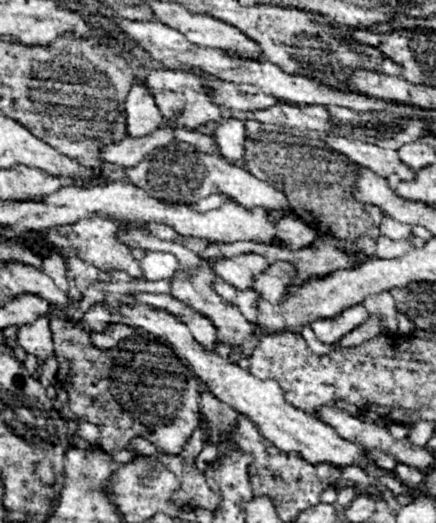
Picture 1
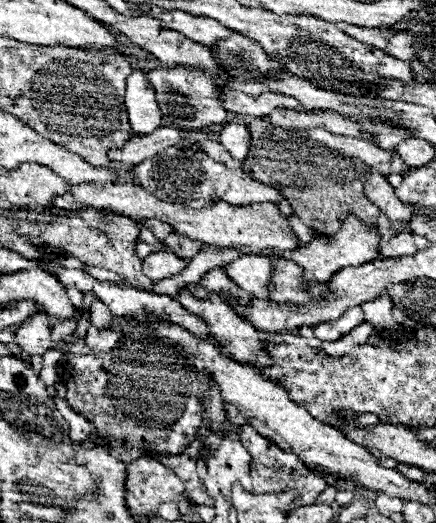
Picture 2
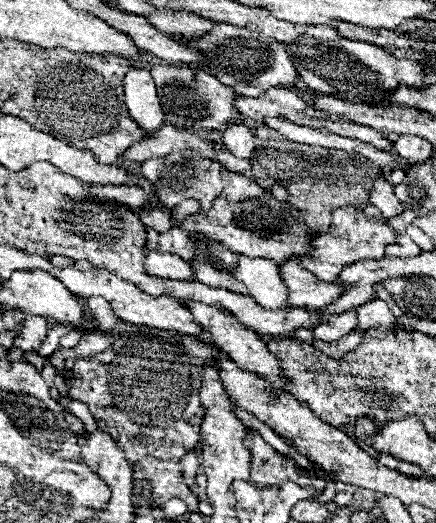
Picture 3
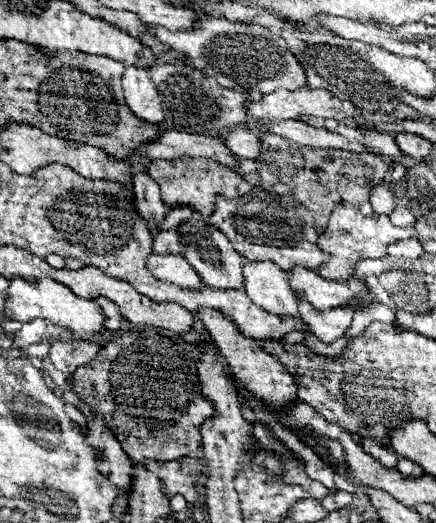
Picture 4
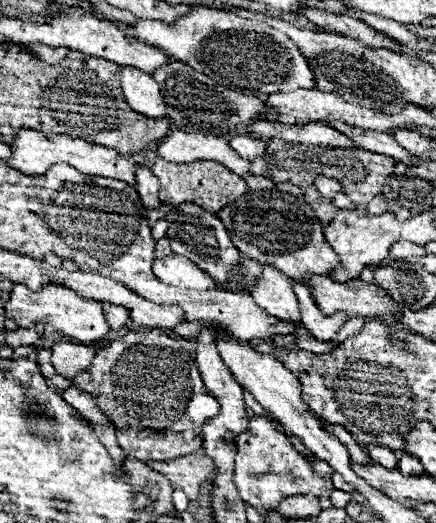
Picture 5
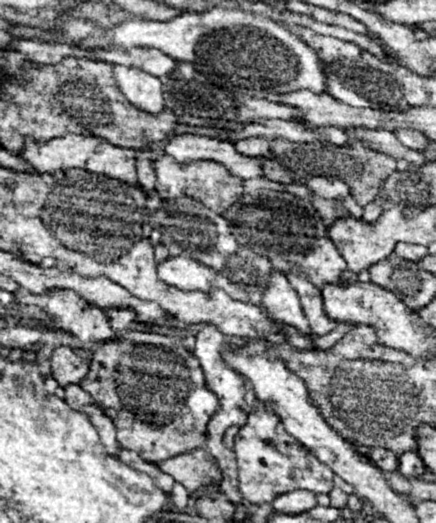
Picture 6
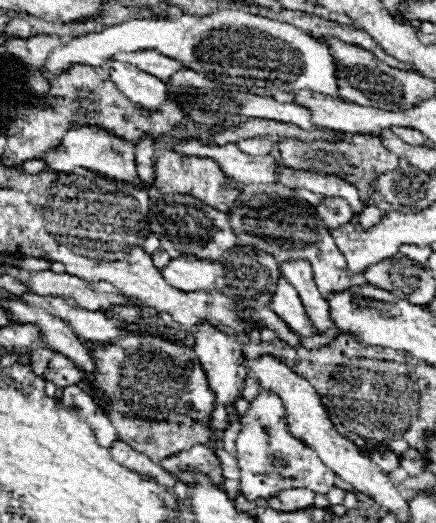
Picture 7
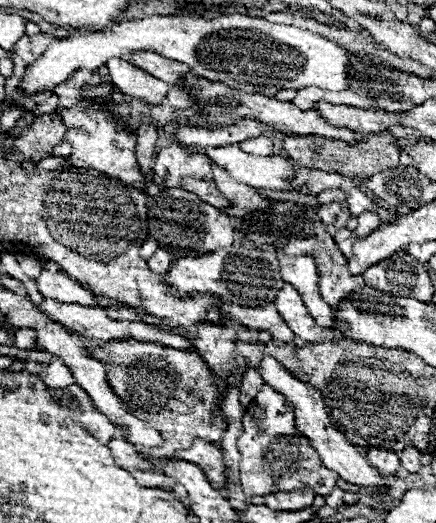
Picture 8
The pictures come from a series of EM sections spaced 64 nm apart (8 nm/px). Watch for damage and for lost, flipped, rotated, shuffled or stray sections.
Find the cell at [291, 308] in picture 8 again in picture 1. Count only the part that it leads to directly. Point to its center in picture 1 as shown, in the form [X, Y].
[239, 272]

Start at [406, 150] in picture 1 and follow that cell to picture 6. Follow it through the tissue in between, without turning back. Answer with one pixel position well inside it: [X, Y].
[414, 141]

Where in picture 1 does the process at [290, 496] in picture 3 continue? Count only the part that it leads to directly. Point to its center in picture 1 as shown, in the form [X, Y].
[261, 517]

